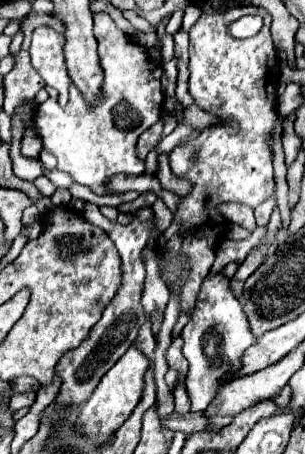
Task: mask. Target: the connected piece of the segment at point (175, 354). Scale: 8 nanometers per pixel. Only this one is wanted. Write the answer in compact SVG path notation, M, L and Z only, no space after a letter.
M181 336L173 338L173 340L171 340L171 346L167 348L167 354L165 354L165 358L167 358L167 366L169 366L169 368L173 368L173 370L177 370L177 380L175 380L173 390L175 390L179 384L183 384L183 386L185 386L187 360L185 360L185 356L181 354L181 344L183 344Z

